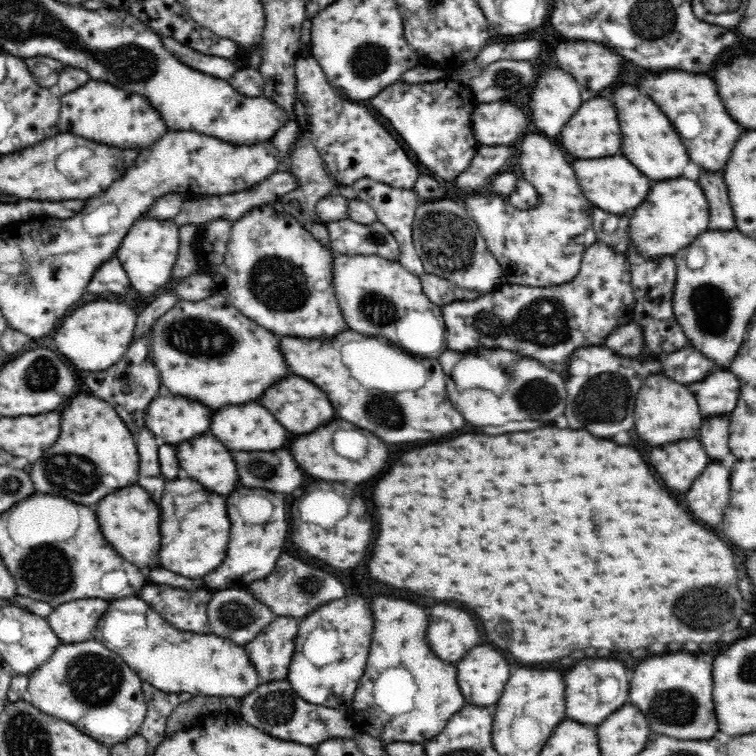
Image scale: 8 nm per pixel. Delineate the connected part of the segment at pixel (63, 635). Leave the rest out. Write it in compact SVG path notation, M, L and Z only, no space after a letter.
M80 598L53 607L47 621L63 644L86 642L94 639L94 630L102 614L109 608L110 600Z

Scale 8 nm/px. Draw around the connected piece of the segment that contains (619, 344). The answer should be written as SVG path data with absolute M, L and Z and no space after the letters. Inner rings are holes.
M630 320L626 324L622 324L620 328L616 328L614 332L610 332L606 336L602 346L606 346L620 356L626 357L654 357L652 352L647 352L644 347L642 326Z

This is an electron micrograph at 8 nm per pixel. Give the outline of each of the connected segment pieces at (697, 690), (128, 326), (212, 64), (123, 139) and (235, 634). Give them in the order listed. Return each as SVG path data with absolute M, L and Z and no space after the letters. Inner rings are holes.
M678 652L648 658L632 672L630 702L644 712L652 733L678 740L712 738L719 730L712 702L712 670L710 654Z
M100 300L88 306L82 306L84 312L74 310L70 316L66 316L56 330L54 342L70 362L74 362L82 370L106 370L114 366L122 356L126 354L128 346L133 343L135 326L139 314L128 305L130 302L110 302ZM102 312L102 314L100 314Z
M160 35L160 39L162 39L166 49L180 62L198 70L198 72L204 72L210 76L216 76L228 81L230 76L238 70L232 57L220 58L219 56L208 56L207 54L196 52L193 48L184 46L173 38Z
M92 80L68 94L60 97L62 108L58 116L57 130L83 136L88 140L115 146L115 148L135 148L144 150L160 140L168 132L161 114L147 98L118 89L108 82Z
M246 586L213 591L206 612L212 633L243 646L254 640L257 634L260 634L262 629L276 618L275 614L265 604L251 595Z

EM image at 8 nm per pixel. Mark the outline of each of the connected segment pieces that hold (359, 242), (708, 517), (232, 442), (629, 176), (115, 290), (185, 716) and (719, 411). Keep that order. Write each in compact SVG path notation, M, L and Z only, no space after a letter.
M346 218L346 220L336 220L336 222L326 223L328 236L330 237L330 247L348 257L358 255L381 256L386 260L399 260L399 244L395 236L378 219L372 224L360 224L355 220Z
M712 460L706 464L702 474L694 480L692 490L686 494L690 512L704 524L720 524L724 506L730 500L730 471L722 462Z
M252 402L242 406L220 408L212 416L210 430L230 450L276 450L288 442L288 432L282 428L282 424L264 406Z
M610 156L610 158L594 158L594 160L576 160L574 172L582 194L593 204L610 214L632 214L646 200L650 190L650 180L632 166L624 156Z
M116 256L110 258L108 262L104 262L94 272L94 276L90 280L91 282L87 287L90 292L96 292L96 294L112 292L112 294L120 294L120 296L117 296L118 298L138 298L134 288L131 286L127 272L122 268Z
M192 696L190 700L179 704L168 717L165 735L186 729L196 722L200 714L216 713L217 710L238 710L240 697L202 697Z
M718 368L702 382L692 383L690 392L696 396L704 418L729 416L738 404L740 381L732 372Z

